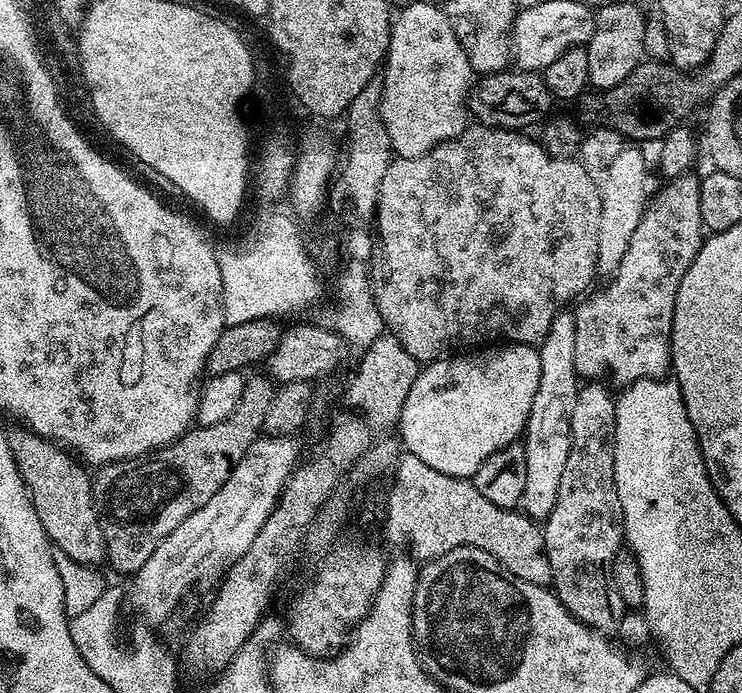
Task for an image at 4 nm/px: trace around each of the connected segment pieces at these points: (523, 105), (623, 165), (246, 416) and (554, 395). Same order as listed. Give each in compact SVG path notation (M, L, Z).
M505 70L481 75L468 93L471 115L479 123L491 128L528 130L531 124L539 125L549 115L547 112L551 104L554 104L554 97L545 86L543 75L523 70Z
M626 146L614 162L603 173L604 184L599 185L600 190L600 225L598 226L598 262L596 271L601 277L611 277L618 270L618 262L622 262L622 254L626 254L626 246L630 246L630 238L634 238L634 230L638 228L638 222L642 218L646 207L646 199L649 197L648 192L648 164L644 161L644 156L639 152L639 147Z
M249 375L245 379L242 388L242 398L238 402L238 406L234 406L234 412L228 418L222 418L222 422L214 422L214 426L206 426L201 428L193 426L184 433L180 439L172 444L167 444L165 448L160 448L156 452L149 452L147 456L138 460L119 460L118 462L110 462L109 464L99 465L97 474L95 473L92 480L92 495L96 497L96 511L100 513L100 525L104 531L104 551L106 553L107 563L112 563L112 568L116 572L128 572L134 574L142 566L146 566L150 554L154 554L154 550L158 550L158 546L162 546L162 542L166 538L170 538L170 534L174 534L174 530L178 530L178 526L182 526L182 522L186 522L186 518L190 518L190 514L194 514L194 510L202 510L202 506L206 506L206 502L210 502L210 498L214 498L214 494L218 494L218 490L222 490L222 486L226 482L226 478L230 478L230 474L234 470L234 466L238 466L238 462L242 462L242 458L250 450L250 446L255 440L260 439L264 432L264 423L266 422L266 413L270 410L270 398L274 398L277 385L273 383L267 375L261 376Z
M562 310L555 316L537 349L541 363L541 377L538 378L537 391L530 406L523 439L526 454L526 485L523 490L521 509L525 515L542 522L546 520L557 501L558 487L562 480L563 467L566 466L570 452L570 417L574 412L580 377L574 370L574 342L576 336L575 315Z

